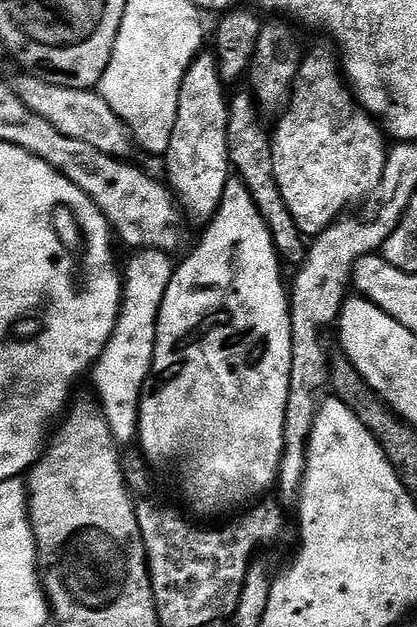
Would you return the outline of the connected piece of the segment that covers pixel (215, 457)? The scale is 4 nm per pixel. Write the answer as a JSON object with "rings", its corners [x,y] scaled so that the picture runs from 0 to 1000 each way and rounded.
{"rings":[[[552,282],[535,306],[535,319],[489,367],[492,375],[475,383],[472,394],[436,418],[422,419],[410,440],[410,453],[400,453],[386,501],[376,506],[376,553],[367,569],[367,585],[357,595],[355,611],[338,622],[338,643],[329,659],[329,691],[333,707],[338,705],[341,721],[336,722],[360,738],[362,735],[398,737],[415,748],[415,756],[424,761],[424,775],[434,780],[446,804],[468,818],[484,820],[492,826],[530,826],[537,820],[559,823],[604,809],[609,802],[643,789],[635,786],[645,780],[650,783],[657,780],[683,713],[683,659],[693,630],[693,601],[698,600],[703,525],[693,502],[688,450],[674,445],[679,419],[664,408],[664,397],[650,383],[650,370],[631,348],[621,344],[621,335],[612,332],[612,322],[602,319],[602,309],[592,306],[576,284]]]}

